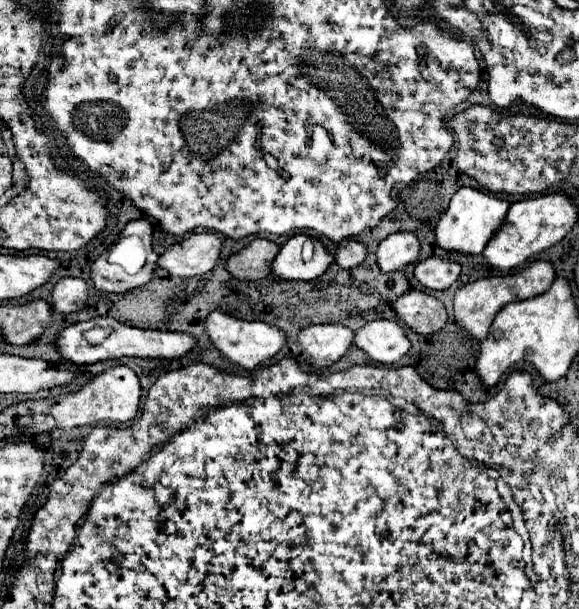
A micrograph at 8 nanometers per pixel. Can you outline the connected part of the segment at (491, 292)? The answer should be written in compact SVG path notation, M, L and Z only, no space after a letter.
M532 261L526 269L514 273L514 275L476 279L472 283L466 283L462 289L458 289L458 293L454 297L454 317L472 337L484 339L488 335L488 329L490 329L496 313L504 305L508 305L512 301L530 299L530 297L536 297L536 295L548 291L554 277L556 277L556 271L554 271L552 263L548 263L548 261Z

